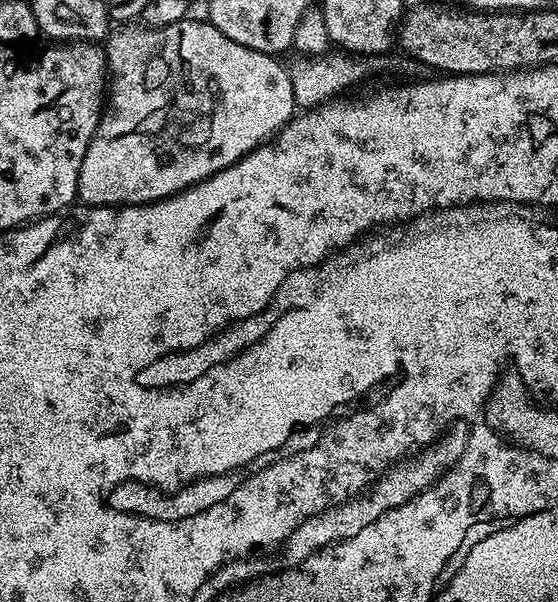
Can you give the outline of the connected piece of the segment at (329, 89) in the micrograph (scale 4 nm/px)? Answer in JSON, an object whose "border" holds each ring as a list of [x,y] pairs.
{"border":[[[332,52],[319,58],[299,57],[289,67],[291,74],[291,86],[294,100],[299,109],[307,110],[319,104],[327,103],[328,100],[341,95],[344,88],[350,88],[368,73],[376,72],[400,72],[408,80],[425,79],[429,75],[429,68],[422,62],[418,62],[413,56],[406,54],[381,53],[379,56],[367,57],[366,59],[345,52]]]}

